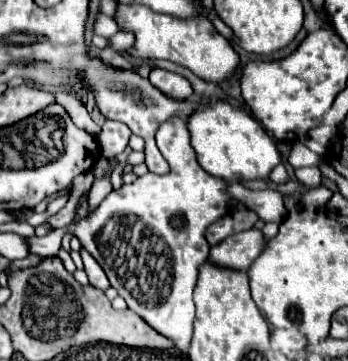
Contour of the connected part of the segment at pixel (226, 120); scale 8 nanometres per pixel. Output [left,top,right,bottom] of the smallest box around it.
[188,97,282,183]

